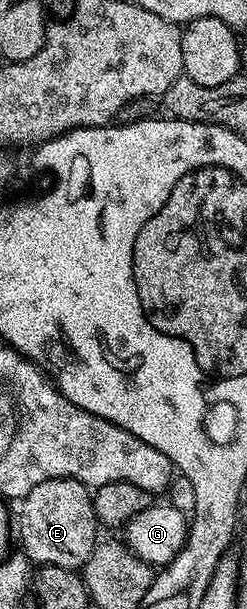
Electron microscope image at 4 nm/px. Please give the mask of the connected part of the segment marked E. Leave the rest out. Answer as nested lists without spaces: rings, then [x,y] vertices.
[[[73,478],[42,480],[25,498],[19,499],[20,546],[29,563],[79,571],[90,560],[98,541],[98,523],[92,490]]]

